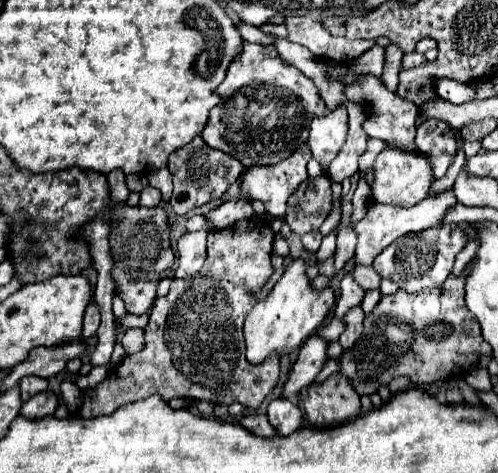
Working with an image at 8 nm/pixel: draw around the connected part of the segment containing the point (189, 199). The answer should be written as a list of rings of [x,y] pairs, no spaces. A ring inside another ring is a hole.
[[[196,136],[190,144],[178,148],[170,154],[168,168],[174,178],[174,194],[170,206],[176,214],[188,214],[214,200],[214,158],[218,158],[218,150],[206,146],[202,136]]]

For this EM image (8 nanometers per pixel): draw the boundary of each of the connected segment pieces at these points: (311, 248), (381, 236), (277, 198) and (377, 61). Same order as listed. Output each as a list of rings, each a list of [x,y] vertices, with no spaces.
[[[316,232],[316,234],[306,234],[306,236],[302,236],[302,246],[304,246],[310,254],[314,254],[314,252],[318,250],[318,246],[320,246],[320,240],[322,240],[322,234],[320,234],[320,232]]]
[[[448,190],[444,194],[438,194],[438,196],[432,196],[432,198],[424,198],[420,204],[416,204],[412,208],[396,208],[396,206],[386,206],[386,204],[372,204],[368,208],[368,214],[354,226],[354,230],[358,234],[354,264],[372,264],[372,260],[384,248],[388,248],[396,238],[400,238],[404,234],[410,234],[410,232],[422,232],[422,230],[426,230],[430,226],[442,224],[442,216],[454,204],[456,204],[456,198],[454,198],[452,190]]]
[[[302,144],[290,158],[274,164],[274,166],[252,166],[248,168],[248,172],[244,172],[240,176],[240,186],[242,186],[242,192],[250,198],[250,200],[262,200],[264,206],[266,206],[266,212],[270,216],[278,216],[282,218],[284,216],[284,210],[286,210],[286,200],[288,196],[292,196],[298,188],[300,182],[304,182],[308,178],[308,172],[306,172],[306,162],[312,158],[310,150],[306,144]]]
[[[374,46],[368,52],[364,52],[358,60],[354,60],[350,64],[350,70],[360,72],[360,74],[374,74],[378,76],[378,80],[382,80],[382,70],[384,70],[384,48],[382,46]]]

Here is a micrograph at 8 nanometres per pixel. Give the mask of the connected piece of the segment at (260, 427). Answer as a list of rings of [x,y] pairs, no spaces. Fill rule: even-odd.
[[[252,414],[252,416],[242,416],[238,420],[240,426],[244,426],[246,430],[250,430],[256,436],[274,436],[276,430],[270,426],[268,418],[264,414]]]

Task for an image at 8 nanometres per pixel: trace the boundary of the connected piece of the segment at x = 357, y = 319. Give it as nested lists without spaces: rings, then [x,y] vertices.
[[[360,306],[352,308],[352,310],[344,316],[344,320],[346,320],[346,330],[344,330],[344,334],[340,336],[340,344],[342,344],[344,350],[352,350],[352,348],[354,348],[354,342],[362,336],[364,314],[362,314]]]

